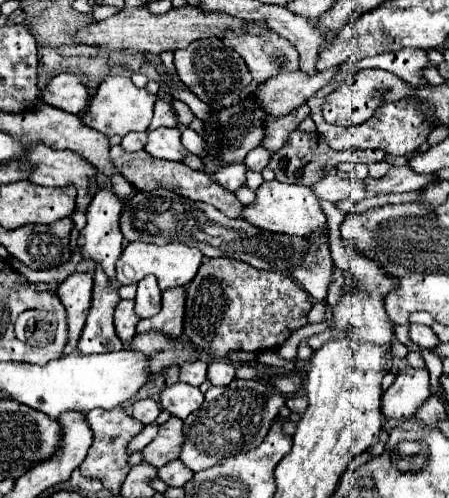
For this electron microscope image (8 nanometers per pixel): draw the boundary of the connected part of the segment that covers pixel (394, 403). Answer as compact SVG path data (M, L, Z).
M404 367L392 387L382 395L382 413L386 419L414 417L424 399L430 397L430 381L426 369Z

